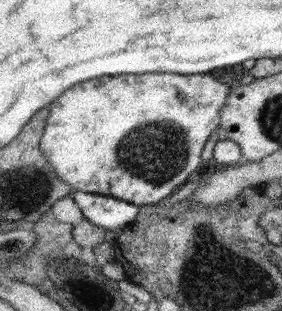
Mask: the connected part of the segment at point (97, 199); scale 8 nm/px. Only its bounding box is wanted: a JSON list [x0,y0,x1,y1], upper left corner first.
[71,191,140,231]

